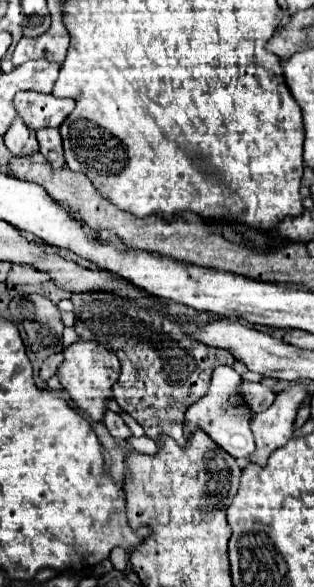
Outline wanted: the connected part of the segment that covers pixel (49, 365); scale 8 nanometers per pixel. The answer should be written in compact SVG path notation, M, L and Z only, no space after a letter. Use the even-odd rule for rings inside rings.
M61 353L47 357L47 359L43 361L43 365L41 365L41 373L39 373L39 377L41 377L43 381L49 381L49 377L55 375L57 367L61 365L61 361L63 361L63 355L61 355Z

